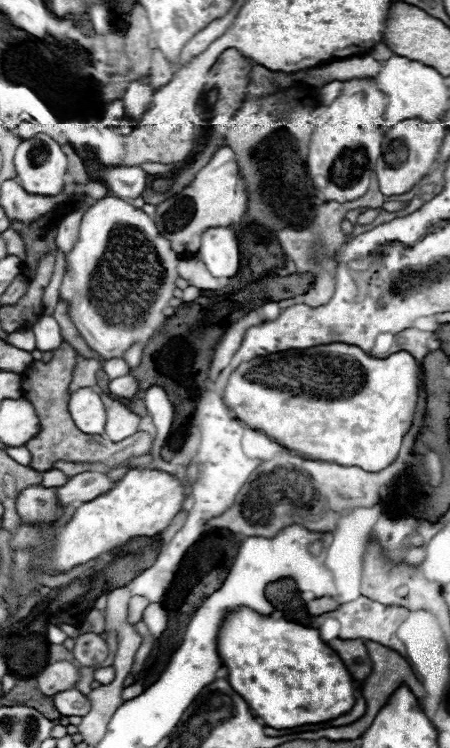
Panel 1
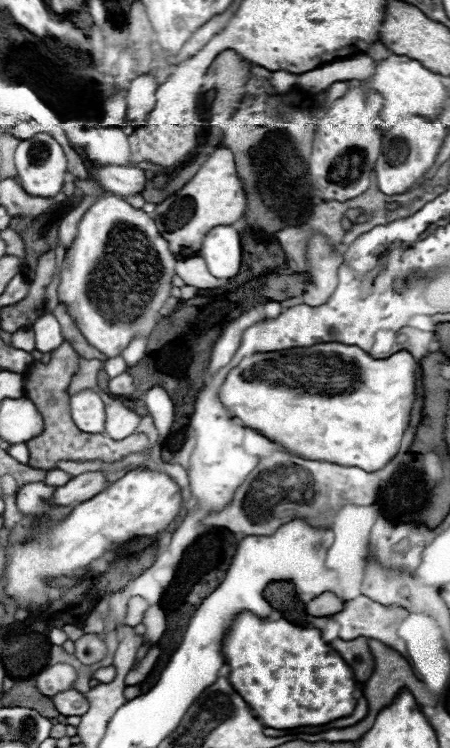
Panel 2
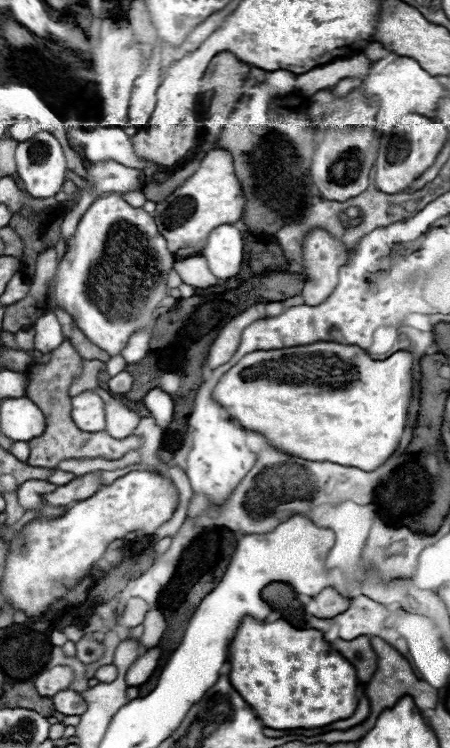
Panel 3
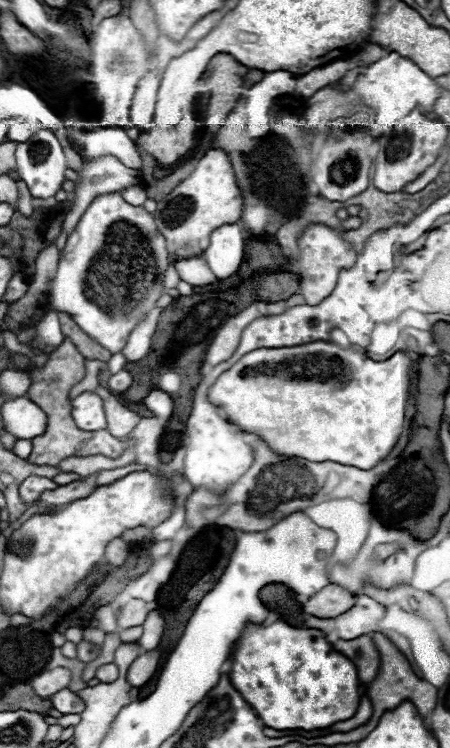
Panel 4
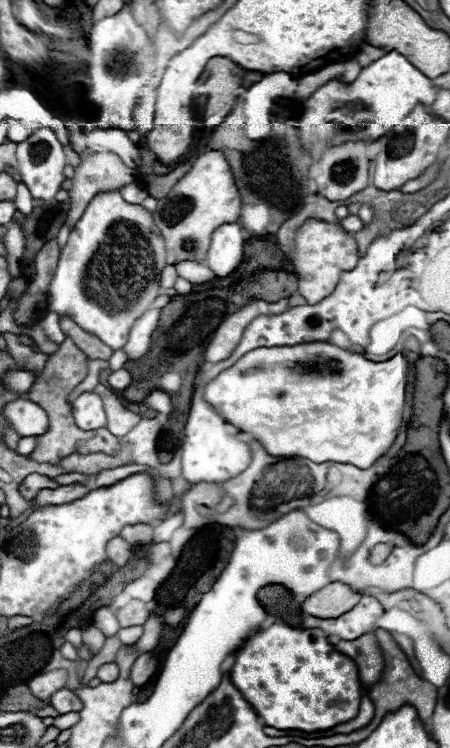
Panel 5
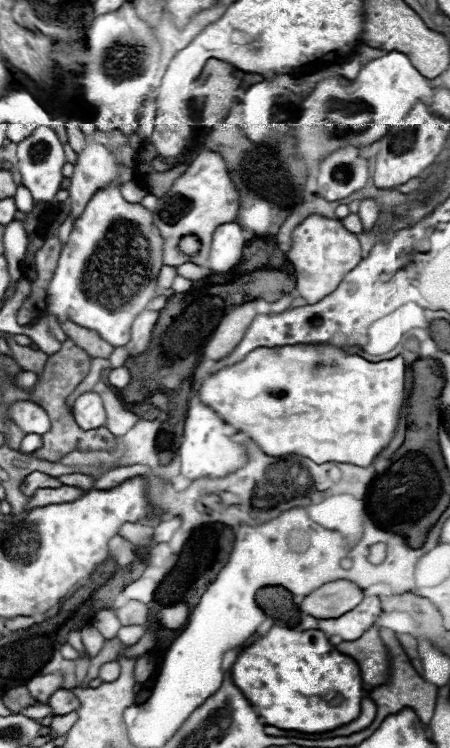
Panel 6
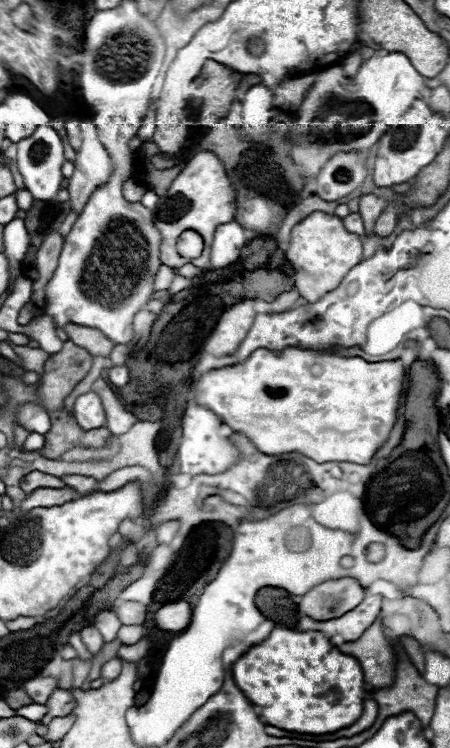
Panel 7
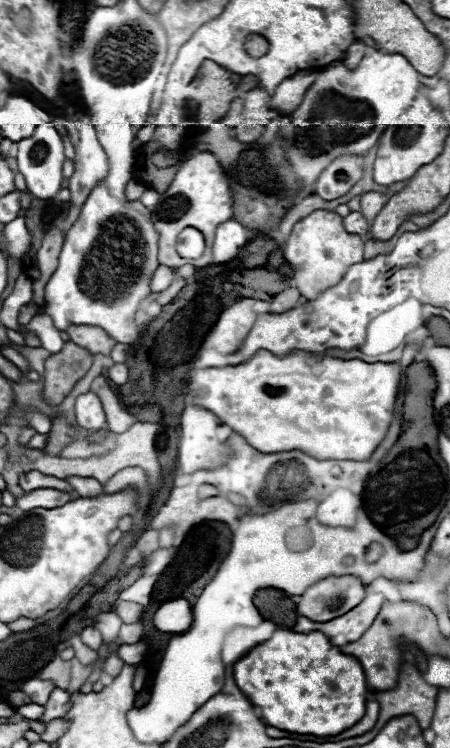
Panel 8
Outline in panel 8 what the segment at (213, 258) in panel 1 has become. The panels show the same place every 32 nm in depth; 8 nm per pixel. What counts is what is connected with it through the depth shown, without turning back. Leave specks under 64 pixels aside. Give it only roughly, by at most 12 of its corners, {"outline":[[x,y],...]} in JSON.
{"outline":[[236,218],[216,228],[214,264],[230,262],[248,242]]}

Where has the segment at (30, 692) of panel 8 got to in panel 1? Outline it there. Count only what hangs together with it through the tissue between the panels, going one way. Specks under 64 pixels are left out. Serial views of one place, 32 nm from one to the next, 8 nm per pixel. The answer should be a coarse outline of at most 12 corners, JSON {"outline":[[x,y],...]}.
{"outline":[[64,660],[38,674],[44,696],[74,688],[78,670]]}

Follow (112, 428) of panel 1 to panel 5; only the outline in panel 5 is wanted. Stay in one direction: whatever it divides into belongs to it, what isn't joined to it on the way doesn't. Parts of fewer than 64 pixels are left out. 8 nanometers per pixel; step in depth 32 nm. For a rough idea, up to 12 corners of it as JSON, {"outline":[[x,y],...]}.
{"outline":[[94,388],[102,396],[106,428],[122,438],[140,416],[126,410],[110,388]]}

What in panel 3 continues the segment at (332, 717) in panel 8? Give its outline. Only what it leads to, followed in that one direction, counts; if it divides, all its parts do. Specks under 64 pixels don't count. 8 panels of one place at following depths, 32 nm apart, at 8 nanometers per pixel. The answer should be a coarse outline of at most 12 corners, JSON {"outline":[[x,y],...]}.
{"outline":[[244,618],[230,684],[274,730],[356,712],[316,628]]}

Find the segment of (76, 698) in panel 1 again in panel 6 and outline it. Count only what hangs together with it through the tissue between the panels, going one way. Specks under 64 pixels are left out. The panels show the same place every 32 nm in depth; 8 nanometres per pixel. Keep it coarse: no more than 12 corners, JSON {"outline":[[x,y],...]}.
{"outline":[[60,688],[50,696],[52,716],[42,718],[48,726],[54,716],[74,712],[80,706],[72,690]]}

